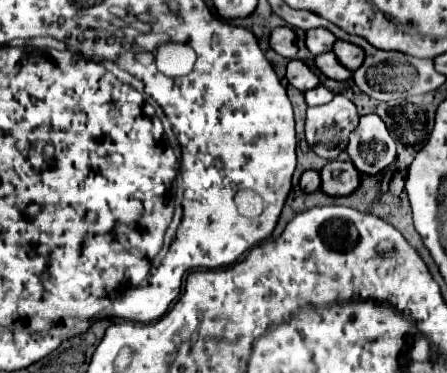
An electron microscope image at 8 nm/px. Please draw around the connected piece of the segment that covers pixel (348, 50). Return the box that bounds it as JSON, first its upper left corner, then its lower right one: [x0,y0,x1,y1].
[333,40,365,70]

